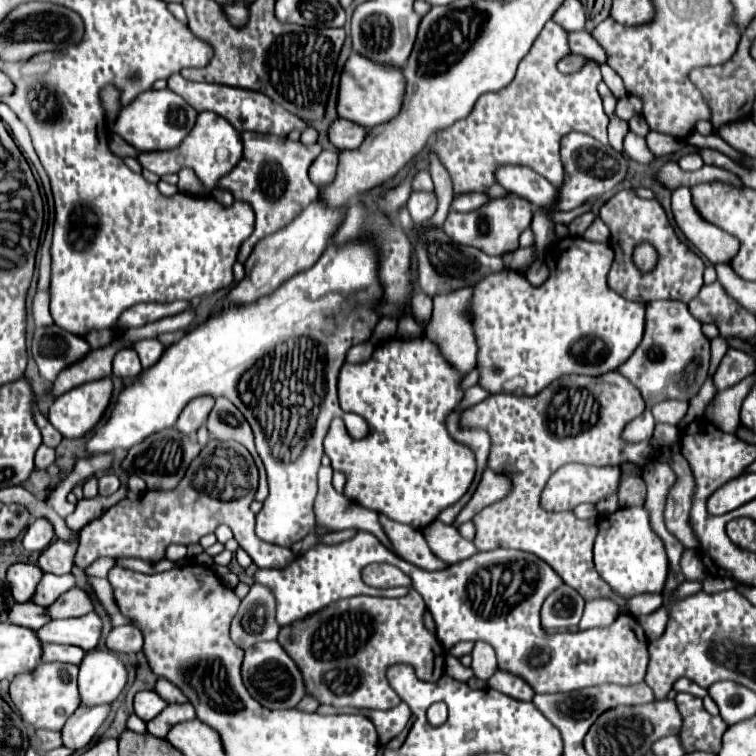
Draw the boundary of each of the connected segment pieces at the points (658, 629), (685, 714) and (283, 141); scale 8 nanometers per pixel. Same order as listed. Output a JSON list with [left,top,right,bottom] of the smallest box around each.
[[637,604,669,640],[675,694,727,754],[217,132,321,264]]

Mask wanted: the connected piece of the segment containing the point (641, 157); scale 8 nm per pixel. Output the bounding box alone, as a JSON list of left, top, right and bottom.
[623,132,655,164]

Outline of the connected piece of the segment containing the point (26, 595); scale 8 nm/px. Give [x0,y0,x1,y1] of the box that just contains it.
[7,562,43,602]

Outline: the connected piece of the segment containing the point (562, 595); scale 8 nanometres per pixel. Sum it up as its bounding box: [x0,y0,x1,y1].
[541,584,585,630]

